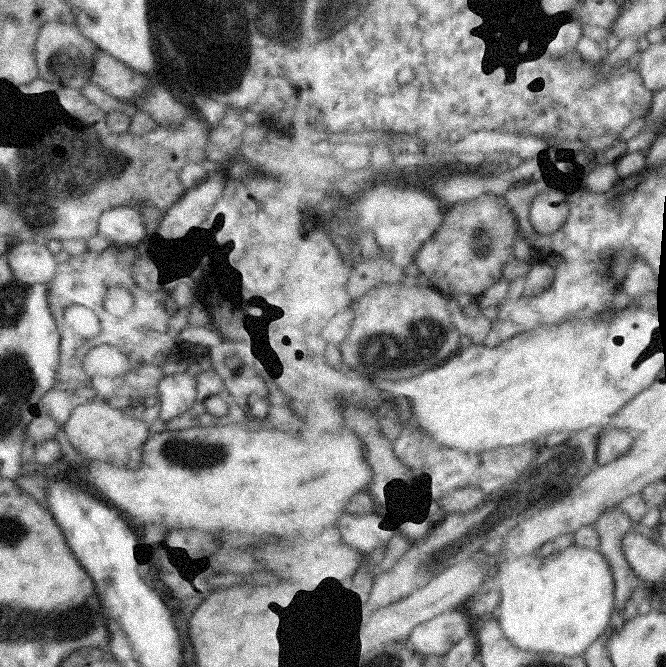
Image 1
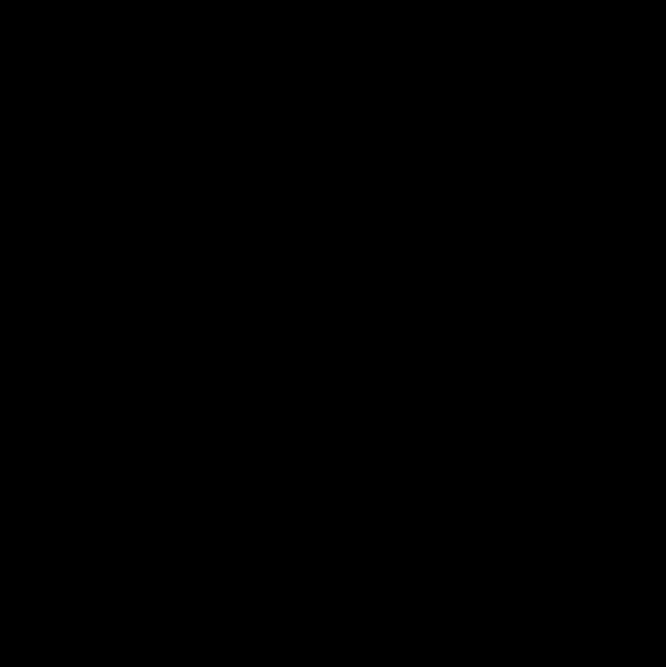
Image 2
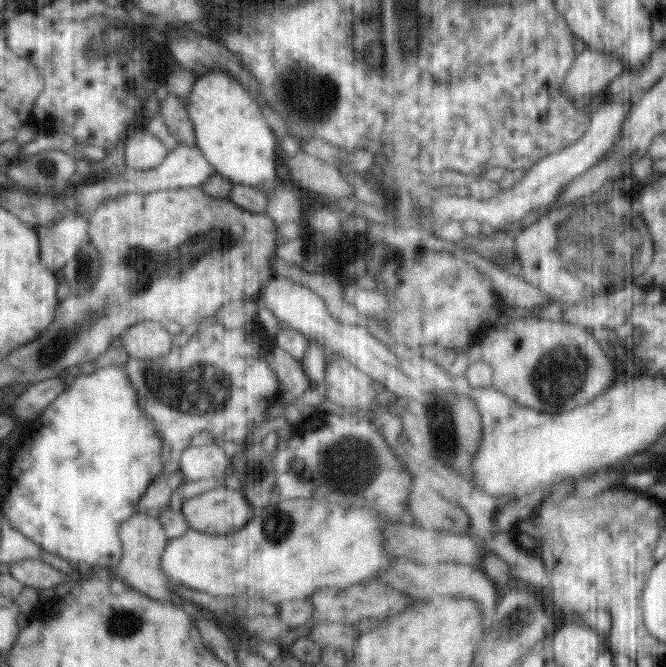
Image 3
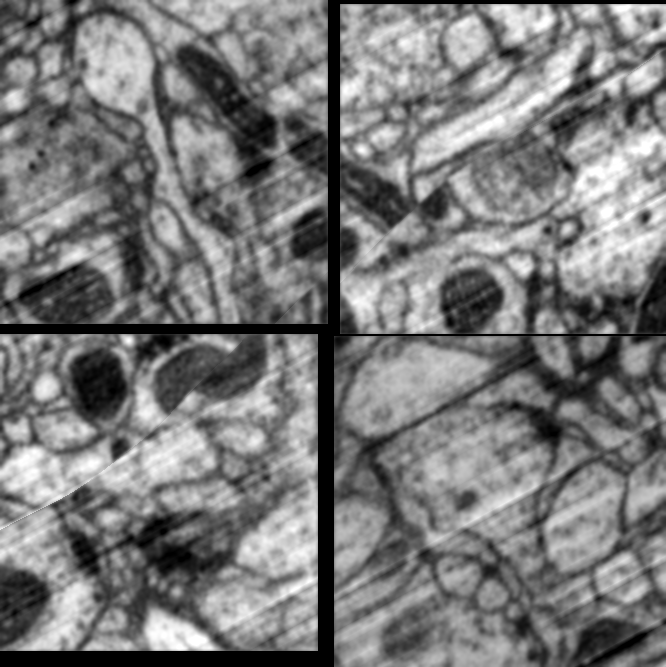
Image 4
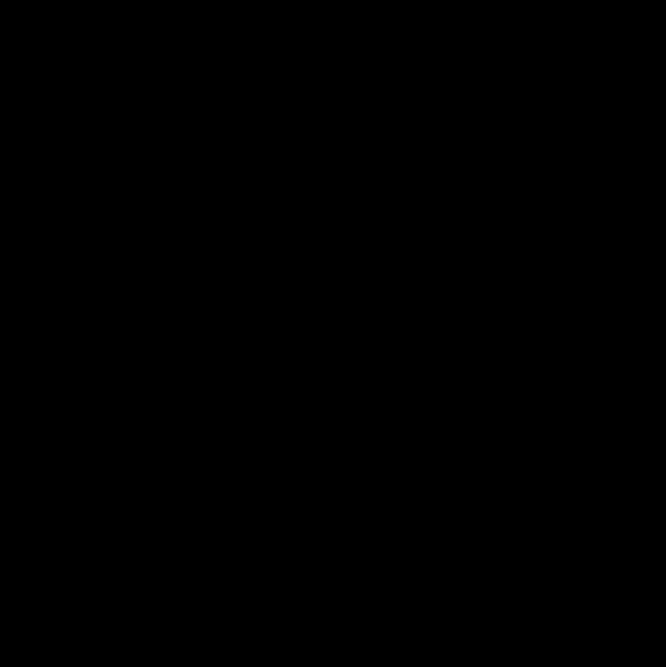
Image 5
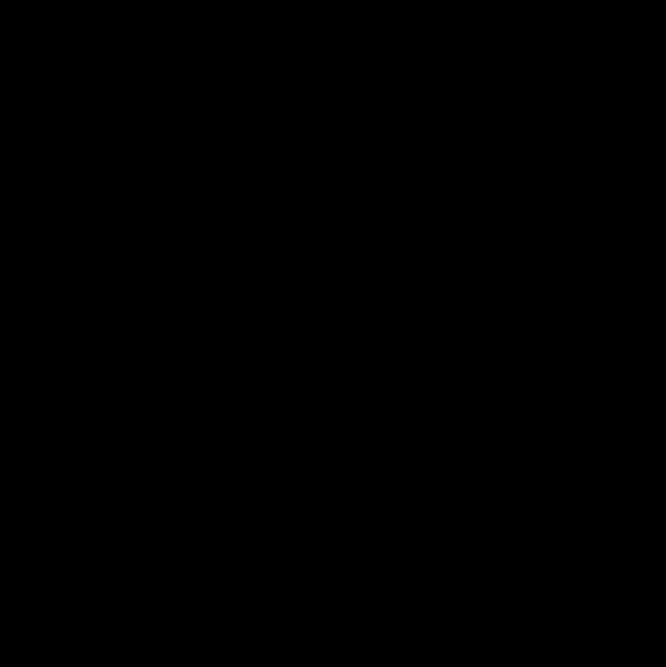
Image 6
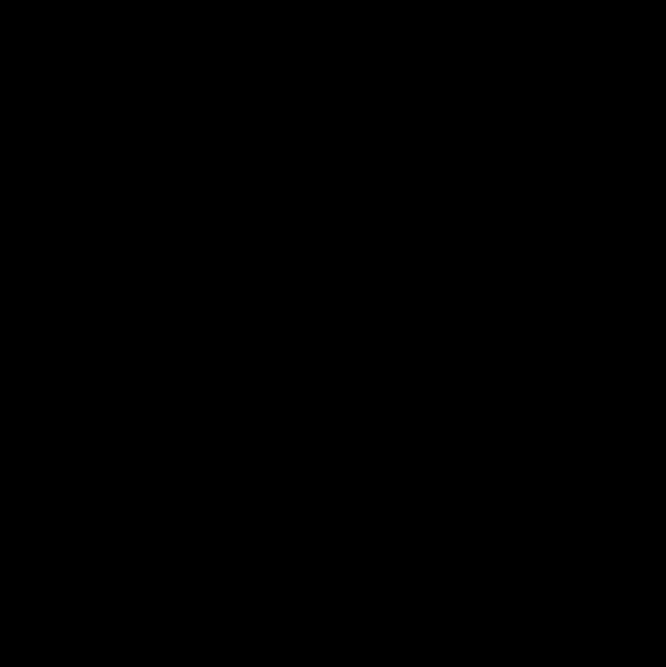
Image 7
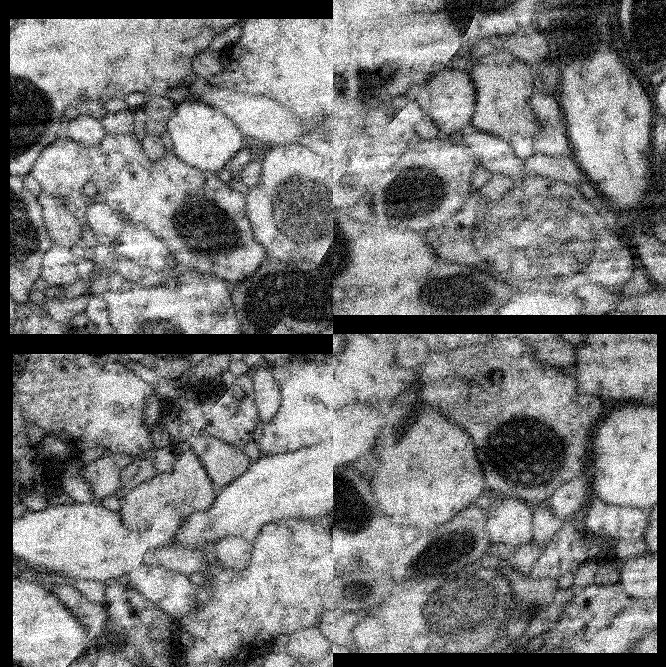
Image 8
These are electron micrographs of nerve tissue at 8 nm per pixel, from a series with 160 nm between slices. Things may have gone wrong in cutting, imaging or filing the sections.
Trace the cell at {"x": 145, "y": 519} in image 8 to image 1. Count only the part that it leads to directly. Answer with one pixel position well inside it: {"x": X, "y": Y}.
{"x": 101, "y": 433}

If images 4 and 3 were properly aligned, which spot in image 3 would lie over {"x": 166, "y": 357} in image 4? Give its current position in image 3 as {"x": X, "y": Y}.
{"x": 312, "y": 438}

